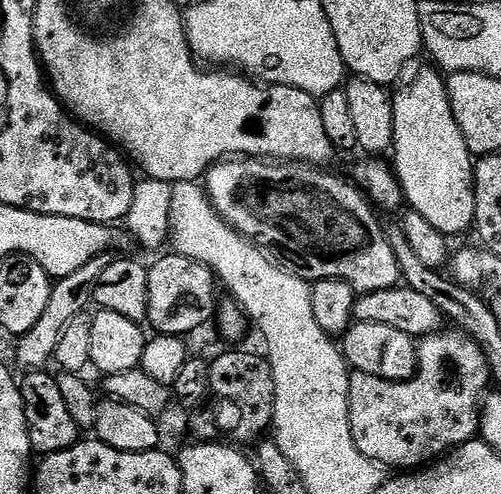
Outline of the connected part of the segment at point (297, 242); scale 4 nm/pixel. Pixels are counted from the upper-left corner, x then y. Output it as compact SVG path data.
M235 156L212 165L205 175L205 189L215 211L238 234L272 255L280 254L284 258L282 261L298 278L312 284L321 280L345 280L355 289L356 295L381 292L400 285L397 256L386 238L384 223L379 222L380 215L358 185L350 186L345 179L325 171L306 162Z

